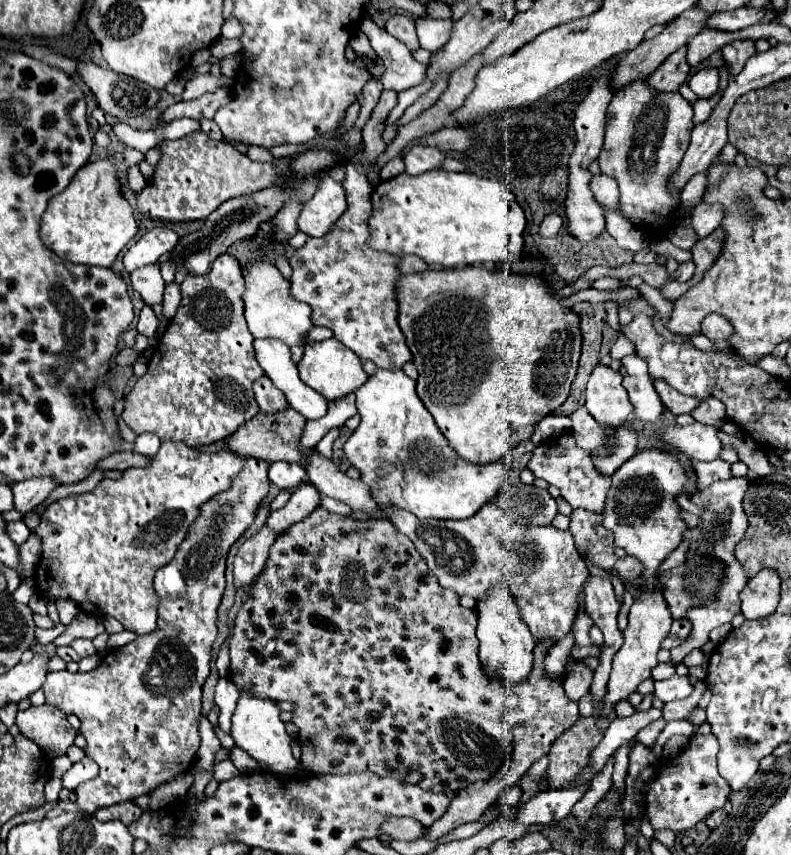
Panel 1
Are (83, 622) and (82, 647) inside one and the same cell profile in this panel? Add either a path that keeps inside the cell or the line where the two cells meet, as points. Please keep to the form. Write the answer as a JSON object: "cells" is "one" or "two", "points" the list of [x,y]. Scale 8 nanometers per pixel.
{"cells":"two","points":[[71,646],[72,641],[74,641],[74,639],[77,638],[92,640]]}

